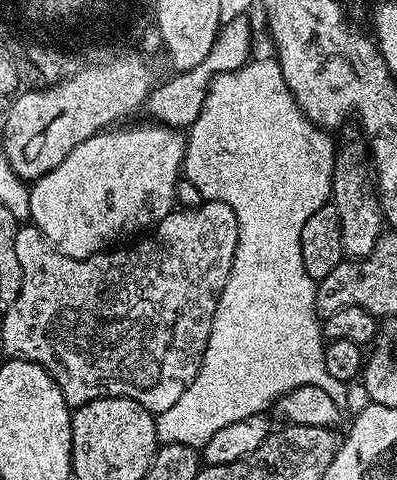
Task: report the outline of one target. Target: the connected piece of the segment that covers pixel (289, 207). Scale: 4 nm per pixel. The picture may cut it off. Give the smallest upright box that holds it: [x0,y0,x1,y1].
[156,59,348,450]

